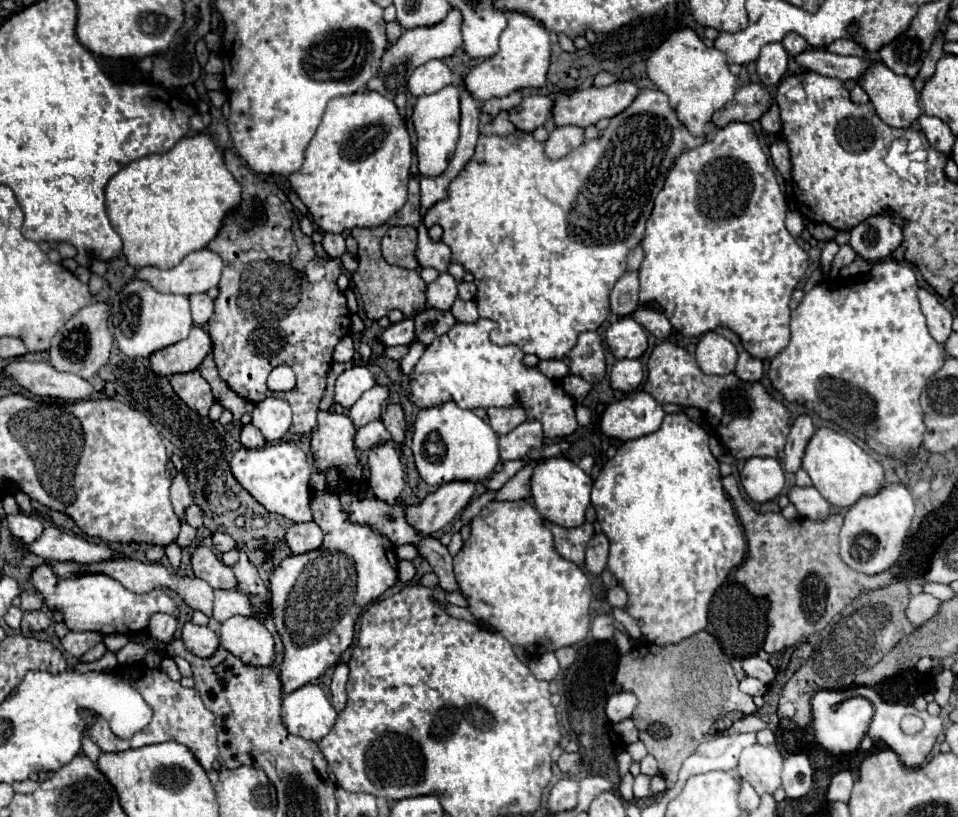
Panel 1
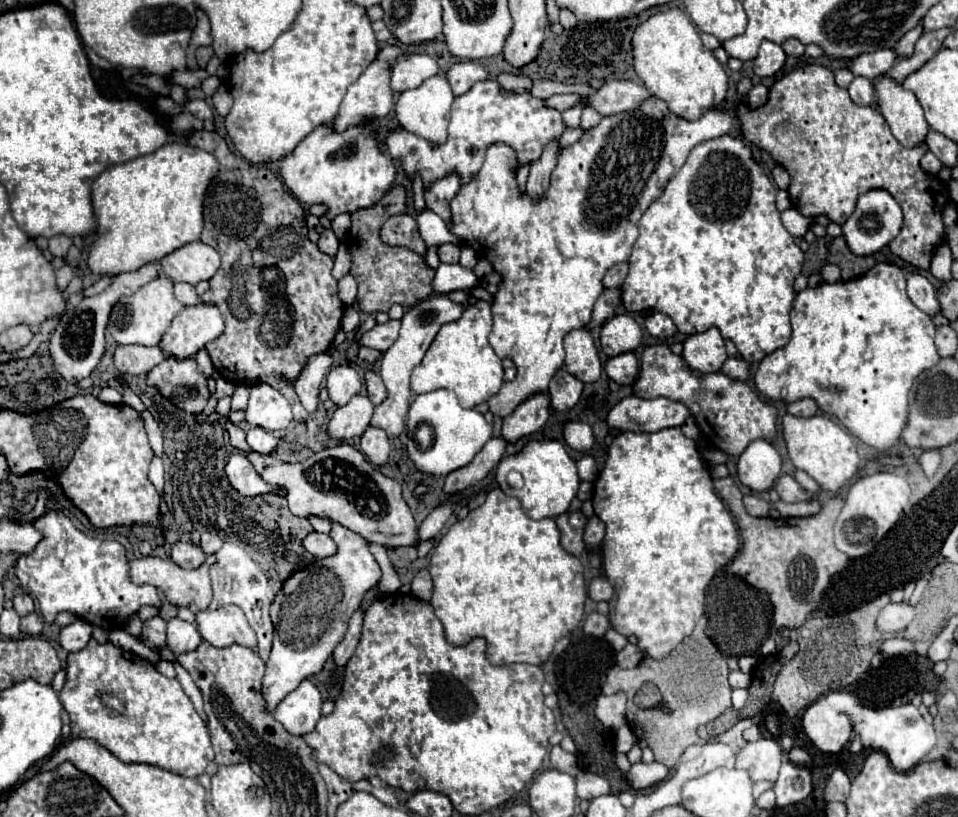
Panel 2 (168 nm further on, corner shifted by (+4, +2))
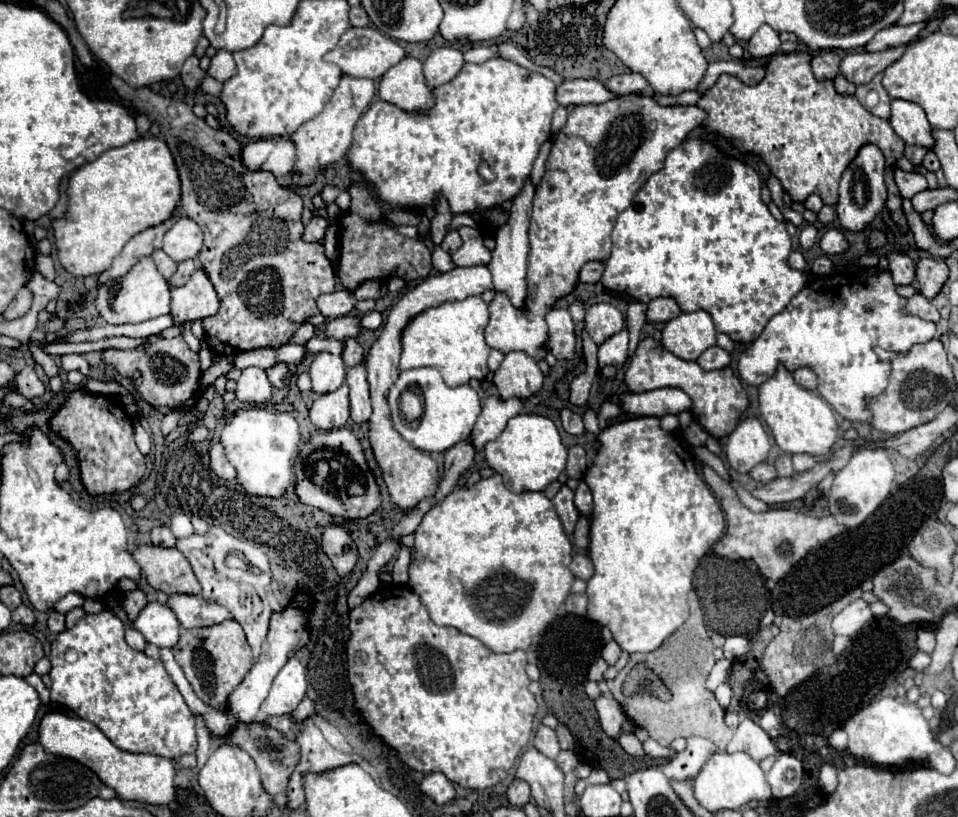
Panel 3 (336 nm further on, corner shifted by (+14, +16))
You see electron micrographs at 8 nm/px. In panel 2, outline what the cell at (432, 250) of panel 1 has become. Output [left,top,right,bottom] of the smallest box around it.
[438,244,460,264]

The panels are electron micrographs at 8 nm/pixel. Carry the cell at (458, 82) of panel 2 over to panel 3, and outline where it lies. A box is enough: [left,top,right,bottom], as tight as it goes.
[424,46,464,88]

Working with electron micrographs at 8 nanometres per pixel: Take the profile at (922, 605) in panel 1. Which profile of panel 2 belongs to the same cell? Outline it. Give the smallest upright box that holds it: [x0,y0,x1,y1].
[876,602,916,632]

